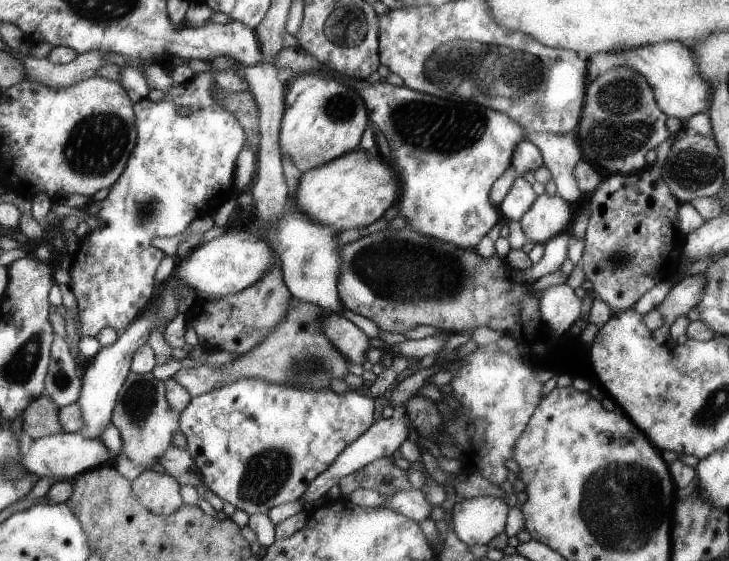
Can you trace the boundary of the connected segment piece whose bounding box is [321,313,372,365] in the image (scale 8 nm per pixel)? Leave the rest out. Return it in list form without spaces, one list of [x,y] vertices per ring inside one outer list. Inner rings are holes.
[[[336,313],[328,314],[321,321],[321,329],[349,362],[361,365],[366,362],[366,353],[372,347],[371,338],[346,317]]]

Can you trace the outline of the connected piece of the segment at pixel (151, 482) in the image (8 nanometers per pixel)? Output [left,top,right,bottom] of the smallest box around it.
[131,470,185,515]

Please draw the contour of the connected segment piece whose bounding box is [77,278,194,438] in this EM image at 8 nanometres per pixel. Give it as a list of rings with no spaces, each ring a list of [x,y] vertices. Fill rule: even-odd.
[[[175,279],[178,281],[178,286],[161,288],[157,309],[152,314],[143,313],[130,327],[125,328],[113,344],[102,347],[95,357],[83,363],[84,375],[81,378],[81,391],[77,400],[81,408],[83,426],[78,433],[87,437],[100,438],[100,433],[111,422],[118,391],[122,388],[125,378],[132,372],[133,354],[138,347],[149,341],[149,336],[155,327],[167,326],[179,313],[178,302],[180,302],[180,298],[184,298],[186,292],[194,292],[184,279]]]

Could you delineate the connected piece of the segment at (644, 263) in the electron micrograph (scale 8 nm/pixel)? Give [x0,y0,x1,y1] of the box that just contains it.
[580,137,687,312]

